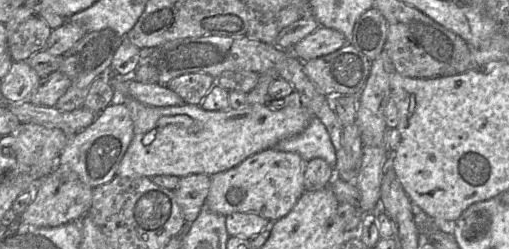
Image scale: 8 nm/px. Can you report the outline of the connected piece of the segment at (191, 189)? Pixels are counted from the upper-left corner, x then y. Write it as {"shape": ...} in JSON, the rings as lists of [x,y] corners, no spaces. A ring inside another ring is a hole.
{"shape":[[[206,174],[181,177],[174,189],[176,200],[186,222],[194,222],[208,196],[211,178]]]}

